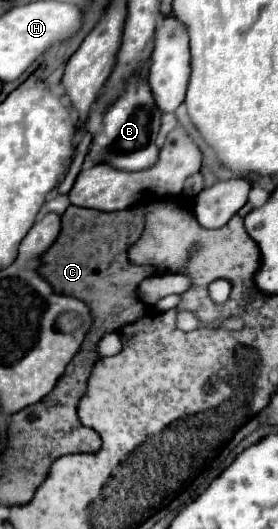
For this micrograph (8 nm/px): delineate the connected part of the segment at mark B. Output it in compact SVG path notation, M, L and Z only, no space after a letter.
M129 80L125 94L121 100L117 100L103 118L103 128L93 136L93 146L85 158L85 168L95 164L109 164L119 170L137 172L137 170L149 170L159 160L159 148L155 144L161 112L157 110L151 88L143 80Z

